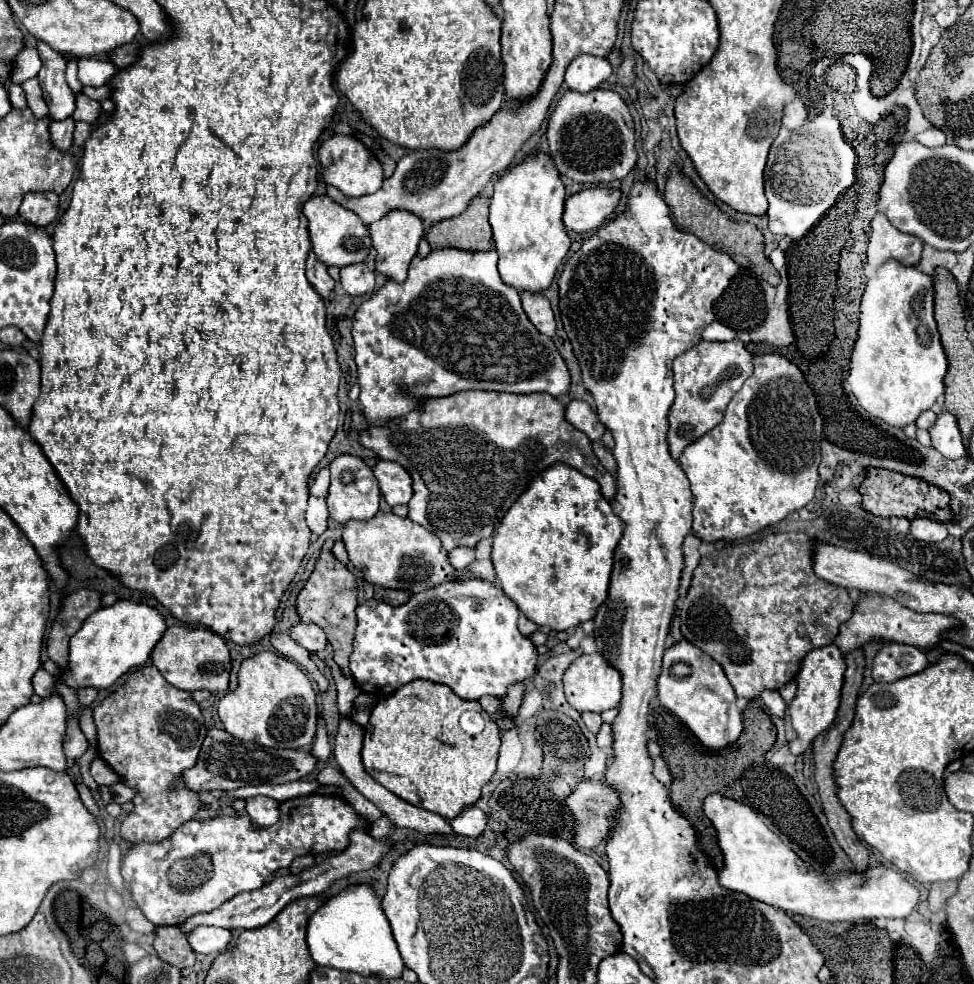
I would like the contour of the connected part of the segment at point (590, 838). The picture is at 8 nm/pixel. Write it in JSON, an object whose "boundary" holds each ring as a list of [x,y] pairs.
{"boundary":[[[583,780],[575,792],[567,798],[567,806],[571,808],[573,816],[575,816],[575,844],[579,848],[595,848],[601,840],[605,840],[609,836],[609,816],[617,810],[619,806],[619,796],[615,790],[611,790],[605,782],[601,784],[593,784],[589,780]]]}

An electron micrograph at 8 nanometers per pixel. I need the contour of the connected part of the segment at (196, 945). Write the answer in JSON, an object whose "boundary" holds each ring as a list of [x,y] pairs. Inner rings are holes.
{"boundary":[[[197,926],[187,934],[187,940],[195,954],[219,954],[227,948],[231,932],[215,926]]]}

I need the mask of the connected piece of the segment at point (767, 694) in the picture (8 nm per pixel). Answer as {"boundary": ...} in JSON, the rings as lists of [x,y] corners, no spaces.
{"boundary":[[[765,690],[765,692],[761,694],[761,700],[763,700],[763,704],[771,710],[771,714],[783,716],[785,710],[787,710],[787,706],[785,706],[785,702],[783,702],[783,698],[781,698],[781,694],[779,694],[777,690]]]}

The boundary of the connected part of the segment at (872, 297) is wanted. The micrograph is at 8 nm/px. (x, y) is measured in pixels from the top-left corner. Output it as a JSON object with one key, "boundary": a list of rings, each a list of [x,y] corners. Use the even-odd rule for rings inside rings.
{"boundary":[[[885,262],[867,282],[857,342],[851,354],[849,384],[857,402],[895,428],[915,422],[943,394],[947,356],[933,320],[933,280],[915,266]]]}

